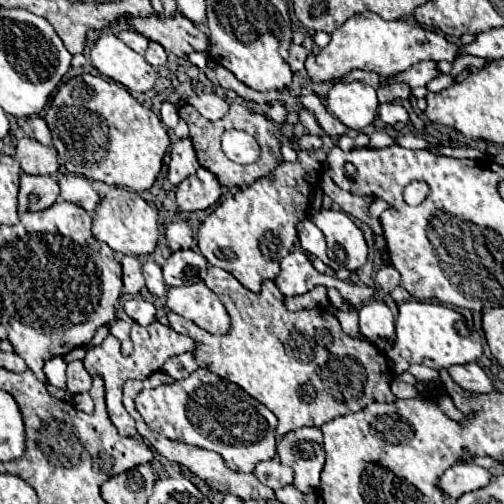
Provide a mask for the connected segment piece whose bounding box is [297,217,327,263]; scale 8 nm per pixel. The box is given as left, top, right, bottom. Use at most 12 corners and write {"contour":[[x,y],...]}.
{"contour":[[311,219],[299,223],[301,247],[307,253],[323,259],[327,243],[323,233]]}

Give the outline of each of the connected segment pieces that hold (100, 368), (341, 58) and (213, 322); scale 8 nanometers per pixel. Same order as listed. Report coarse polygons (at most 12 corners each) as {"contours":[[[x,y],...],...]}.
{"contours":[[[159,321],[133,323],[133,353],[107,335],[83,363],[105,381],[107,411],[125,437],[137,437],[123,385],[195,343]],[[359,13],[305,61],[309,79],[453,63],[445,35]],[[203,281],[169,287],[167,307],[213,335],[227,309]]]}

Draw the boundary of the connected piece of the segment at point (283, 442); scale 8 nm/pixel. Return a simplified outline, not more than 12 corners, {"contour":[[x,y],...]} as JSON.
{"contour":[[301,427],[277,439],[301,493],[319,487],[323,433]]}

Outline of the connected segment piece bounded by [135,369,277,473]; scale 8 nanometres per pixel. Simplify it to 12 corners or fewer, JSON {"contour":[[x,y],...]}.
{"contour":[[209,369],[143,389],[135,409],[175,441],[253,473],[277,417]]}

